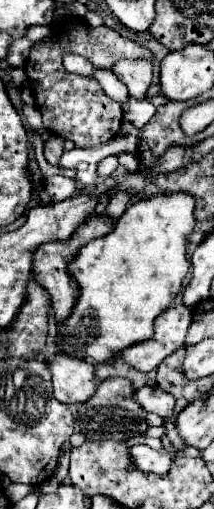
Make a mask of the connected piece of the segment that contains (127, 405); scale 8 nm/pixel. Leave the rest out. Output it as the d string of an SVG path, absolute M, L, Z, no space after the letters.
M105 379L97 385L97 391L91 399L87 399L85 403L79 405L77 411L77 419L79 423L83 423L83 433L87 439L93 441L127 441L133 435L139 435L147 429L145 423L145 411L131 399L133 387L127 379Z

